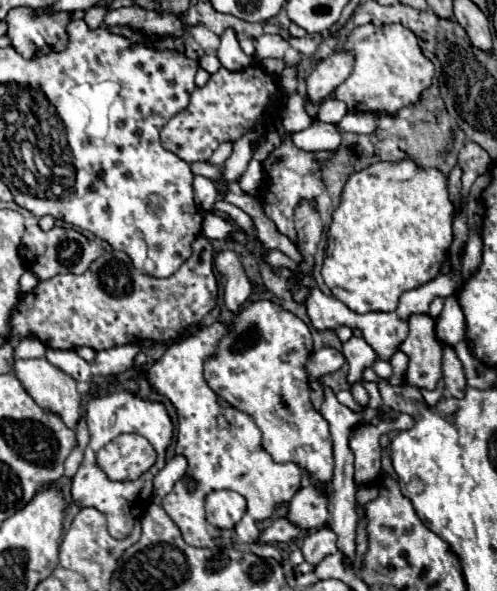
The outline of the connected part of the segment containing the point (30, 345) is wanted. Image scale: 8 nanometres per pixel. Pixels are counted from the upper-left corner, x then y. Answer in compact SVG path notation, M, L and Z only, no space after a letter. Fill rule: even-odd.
M22 340L16 348L18 358L42 358L46 352L46 346L40 340Z

